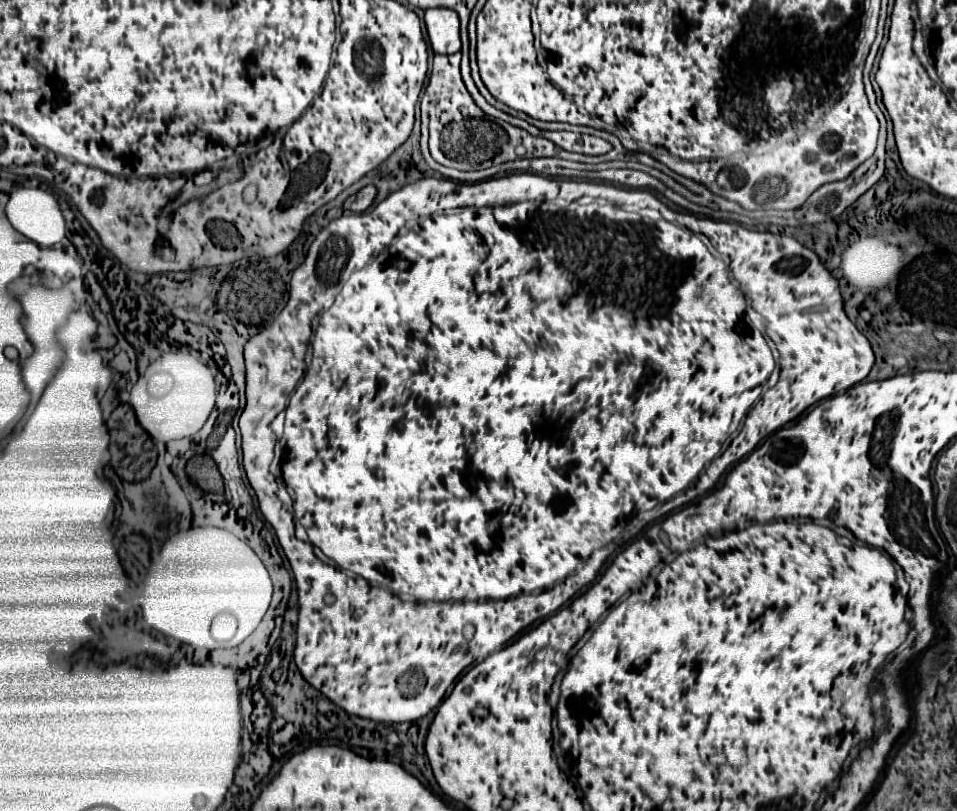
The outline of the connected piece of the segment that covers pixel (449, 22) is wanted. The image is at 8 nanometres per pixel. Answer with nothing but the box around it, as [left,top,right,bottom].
[425,8,461,54]

